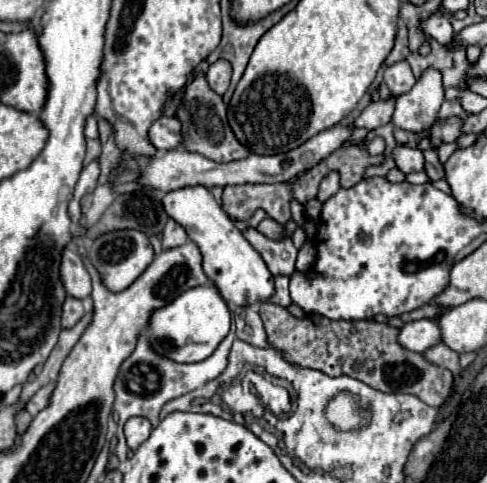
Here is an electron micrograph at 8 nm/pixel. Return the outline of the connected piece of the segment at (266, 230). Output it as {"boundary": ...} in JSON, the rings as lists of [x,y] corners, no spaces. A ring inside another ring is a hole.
{"boundary":[[[262,219],[258,225],[258,231],[270,239],[284,239],[286,237],[284,227],[280,223],[276,223],[274,219]]]}

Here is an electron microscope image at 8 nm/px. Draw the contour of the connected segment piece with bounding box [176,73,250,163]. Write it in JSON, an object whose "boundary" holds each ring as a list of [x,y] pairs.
{"boundary":[[[196,73],[194,79],[184,87],[184,103],[178,107],[176,111],[176,117],[180,119],[182,123],[182,147],[186,151],[192,151],[192,153],[200,153],[212,161],[218,161],[218,163],[228,163],[228,161],[236,161],[236,159],[244,159],[248,157],[248,149],[242,147],[228,121],[226,121],[226,103],[222,101],[222,97],[210,89],[208,81],[206,81],[206,75],[204,73]]]}

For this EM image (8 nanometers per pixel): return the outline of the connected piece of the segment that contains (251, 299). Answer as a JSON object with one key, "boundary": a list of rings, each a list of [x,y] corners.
{"boundary":[[[202,185],[194,187],[180,187],[174,191],[168,191],[162,197],[164,211],[168,217],[172,217],[178,225],[182,225],[188,233],[188,237],[198,245],[202,253],[202,267],[210,281],[216,283],[220,295],[234,305],[246,307],[254,303],[268,301],[276,289],[274,289],[274,277],[268,271],[264,259],[260,253],[244,239],[242,231],[234,225],[234,221],[224,213],[220,203],[212,197],[210,189]]]}

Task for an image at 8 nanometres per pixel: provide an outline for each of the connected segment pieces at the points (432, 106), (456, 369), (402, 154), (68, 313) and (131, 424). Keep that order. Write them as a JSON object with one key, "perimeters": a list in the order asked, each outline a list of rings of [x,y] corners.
{"perimeters":[[[[426,69],[414,89],[398,97],[392,123],[410,133],[422,133],[438,123],[438,111],[444,101],[444,87],[436,69]]],[[[444,343],[430,347],[424,357],[436,365],[442,365],[446,369],[450,369],[452,373],[460,373],[460,355],[456,351],[452,351],[450,347],[446,347]]],[[[398,145],[394,149],[394,161],[396,167],[402,173],[412,173],[412,171],[424,171],[424,153],[420,149],[412,149],[412,147],[404,147]]],[[[68,297],[62,305],[62,327],[64,329],[74,327],[84,315],[86,315],[86,309],[84,309],[82,301],[74,299],[74,297]]],[[[130,417],[130,421],[126,421],[124,433],[126,433],[128,447],[134,451],[134,449],[138,449],[150,437],[152,425],[144,417]]]]}

